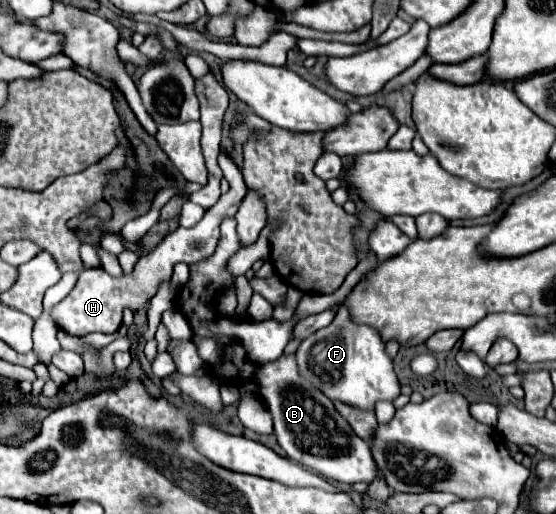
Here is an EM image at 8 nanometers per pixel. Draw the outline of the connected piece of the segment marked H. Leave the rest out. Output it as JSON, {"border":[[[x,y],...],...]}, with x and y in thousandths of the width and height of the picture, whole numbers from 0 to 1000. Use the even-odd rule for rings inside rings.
{"border":[[[396,292],[392,323],[399,327],[403,346],[414,354],[414,374],[396,381],[396,389],[385,397],[385,405],[371,409],[367,424],[349,444],[320,444],[320,447],[306,451],[277,486],[270,486],[266,498],[248,502],[248,510],[241,514],[234,533],[223,529],[219,537],[205,541],[194,529],[187,529],[183,521],[151,525],[140,541],[140,553],[129,560],[129,568],[115,584],[108,584],[104,591],[97,591],[90,599],[90,615],[94,615],[97,630],[129,654],[155,654],[162,646],[201,650],[212,642],[212,634],[219,626],[219,603],[227,595],[234,595],[245,607],[255,595],[263,595],[270,588],[270,580],[284,568],[288,553],[306,545],[313,514],[331,510],[331,514],[345,518],[345,514],[374,506],[385,494],[385,482],[392,475],[392,459],[396,459],[392,432],[403,420],[421,420],[428,412],[439,381],[446,377],[446,366],[439,358],[439,339],[406,292]]]}

